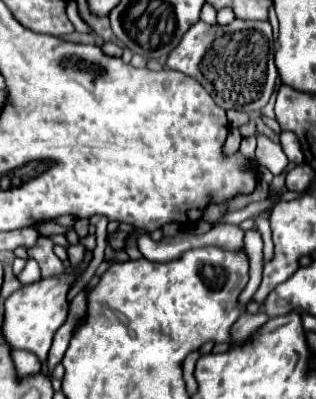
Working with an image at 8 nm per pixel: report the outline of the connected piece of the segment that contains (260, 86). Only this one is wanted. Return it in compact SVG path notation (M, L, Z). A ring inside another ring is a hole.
M234 20L232 24L220 26L220 24L206 24L196 22L188 34L180 40L180 46L168 54L166 68L178 70L196 82L200 82L208 92L212 86L214 102L224 110L238 110L238 112L258 112L266 102L270 100L270 94L274 90L274 82L278 76L278 70L274 66L274 38L272 38L272 26L268 20L264 22L240 22ZM228 32L228 40L222 42L222 36ZM244 66L244 74L240 76L238 70Z

